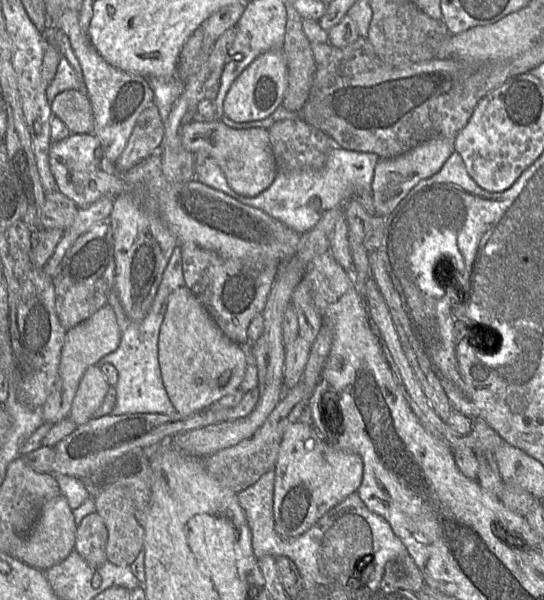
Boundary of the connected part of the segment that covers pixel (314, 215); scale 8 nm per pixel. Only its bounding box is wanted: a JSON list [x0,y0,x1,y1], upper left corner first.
[194,147,379,234]

